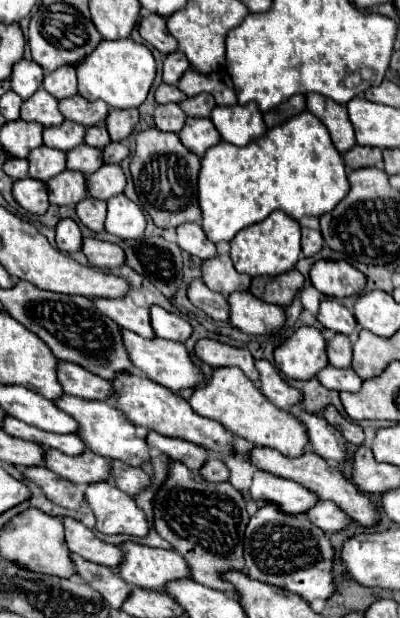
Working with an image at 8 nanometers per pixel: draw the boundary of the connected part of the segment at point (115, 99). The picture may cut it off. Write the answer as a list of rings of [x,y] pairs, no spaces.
[[[131,38],[127,40],[103,40],[91,56],[87,56],[81,64],[75,66],[77,80],[79,80],[79,94],[91,102],[103,100],[111,108],[127,110],[127,108],[139,108],[149,88],[155,80],[157,64],[151,54],[151,50],[145,44],[137,44]]]

